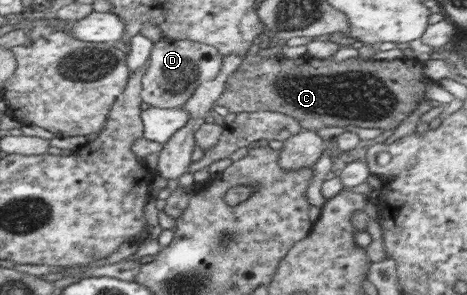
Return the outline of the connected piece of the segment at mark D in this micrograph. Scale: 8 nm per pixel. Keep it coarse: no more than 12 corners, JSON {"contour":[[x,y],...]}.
{"contour":[[186,39],[153,43],[141,97],[174,107],[198,80],[214,78],[223,56]]}

